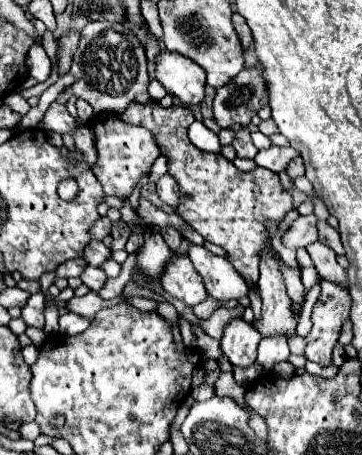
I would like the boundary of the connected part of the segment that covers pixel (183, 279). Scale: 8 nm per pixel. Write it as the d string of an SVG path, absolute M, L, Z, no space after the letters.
M181 254L173 256L173 260L167 264L165 274L161 276L161 286L167 294L185 302L187 306L195 306L207 298L201 276L193 268L191 260Z

